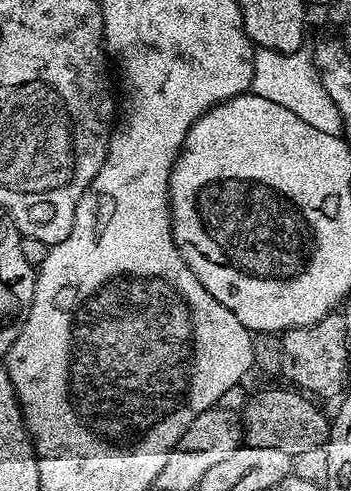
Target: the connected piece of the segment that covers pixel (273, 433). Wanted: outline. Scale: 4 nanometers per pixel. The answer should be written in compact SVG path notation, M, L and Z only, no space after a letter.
M293 387L265 389L245 405L243 412L243 441L255 447L276 447L278 451L298 453L310 447L324 446L331 424L330 418L320 409L316 400Z

